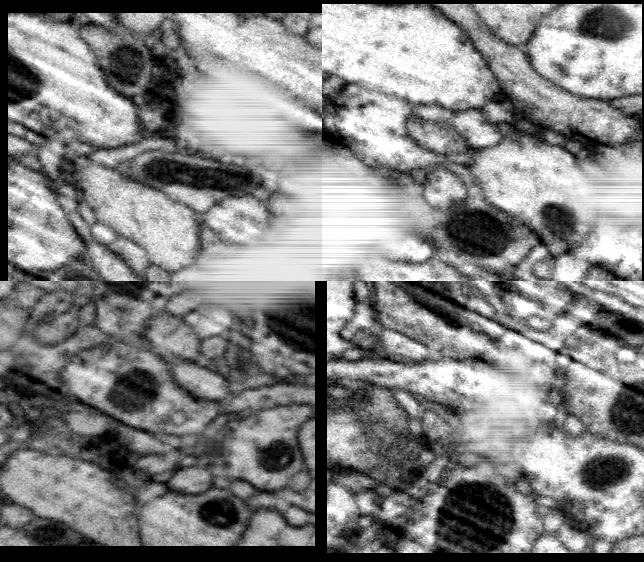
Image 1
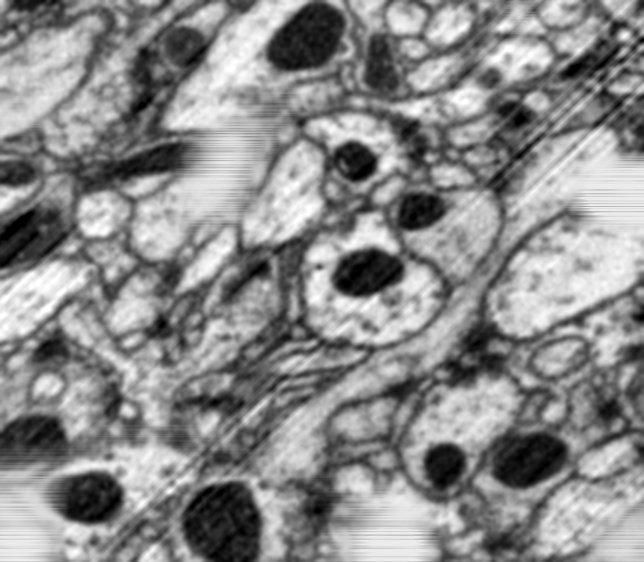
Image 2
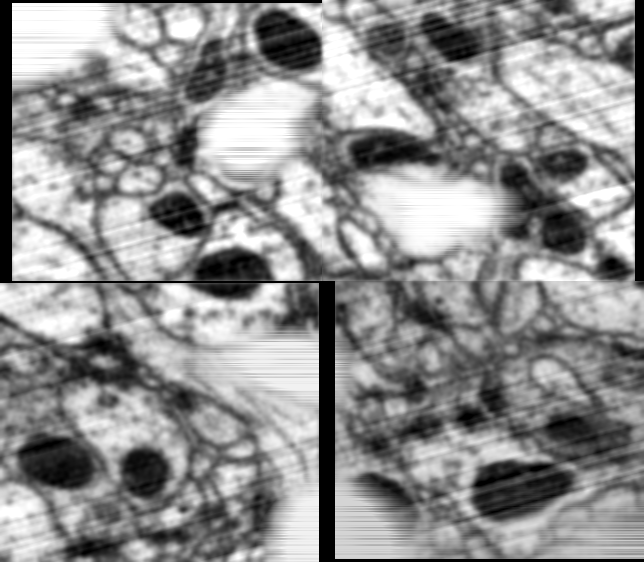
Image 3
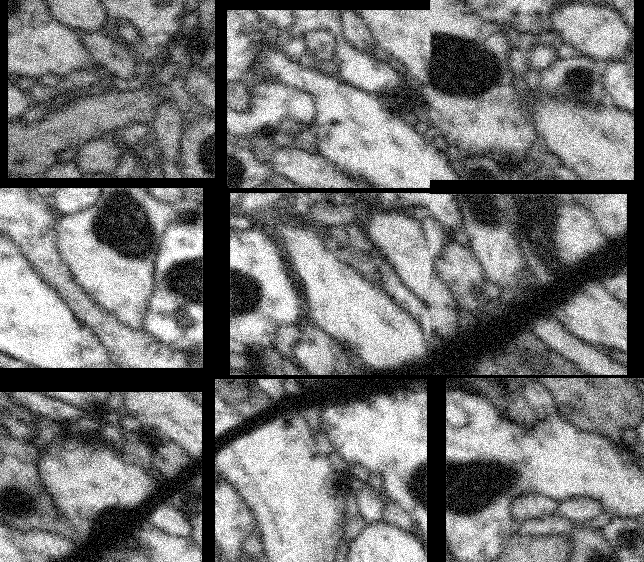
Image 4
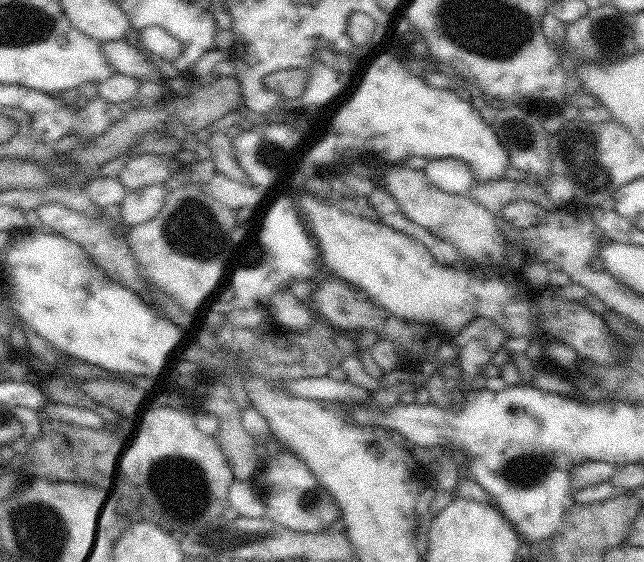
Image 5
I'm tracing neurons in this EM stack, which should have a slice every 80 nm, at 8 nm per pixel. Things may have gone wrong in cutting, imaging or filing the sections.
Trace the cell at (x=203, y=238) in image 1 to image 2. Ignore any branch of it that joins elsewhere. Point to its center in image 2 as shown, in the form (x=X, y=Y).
(x=116, y=261)

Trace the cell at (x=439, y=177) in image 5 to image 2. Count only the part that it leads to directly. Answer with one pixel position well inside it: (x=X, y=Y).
(x=98, y=215)

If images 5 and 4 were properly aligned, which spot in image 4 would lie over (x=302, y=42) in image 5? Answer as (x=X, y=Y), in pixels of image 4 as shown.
(x=263, y=57)

